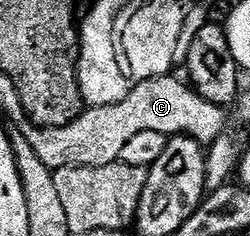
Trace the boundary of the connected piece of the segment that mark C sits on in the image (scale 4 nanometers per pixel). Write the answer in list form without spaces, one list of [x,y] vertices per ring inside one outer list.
[[[169,74],[142,82],[134,86],[132,93],[122,102],[114,102],[105,108],[85,107],[77,120],[61,128],[25,127],[24,137],[30,146],[34,146],[34,154],[38,154],[38,158],[53,170],[66,166],[93,168],[117,163],[126,142],[143,131],[157,131],[167,138],[183,134],[197,140],[201,146],[215,145],[219,141],[216,139],[224,132],[225,109],[219,104],[206,102],[195,88],[174,77]]]

